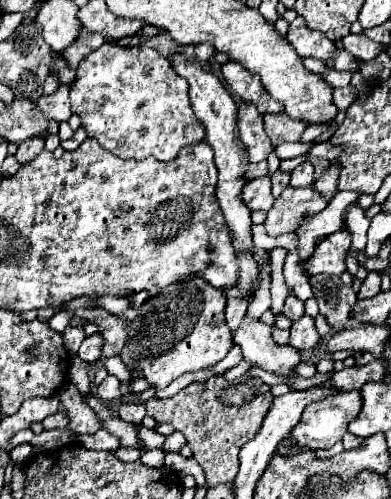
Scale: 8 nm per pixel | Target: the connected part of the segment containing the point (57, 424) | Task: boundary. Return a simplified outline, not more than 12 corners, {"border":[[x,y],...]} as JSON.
{"border":[[58,411],[42,421],[46,431],[64,429],[66,413]]}

